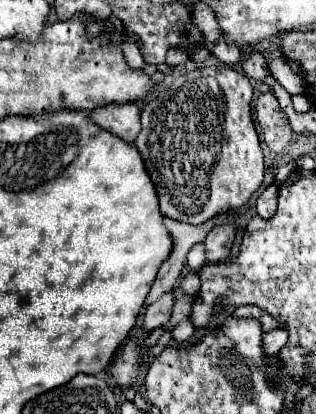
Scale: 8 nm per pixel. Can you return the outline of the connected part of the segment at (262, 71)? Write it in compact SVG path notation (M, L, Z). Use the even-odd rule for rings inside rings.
M260 53L250 55L250 57L242 63L242 69L244 69L244 73L246 73L250 79L256 79L256 81L264 81L266 77L272 77L266 59L264 59Z

